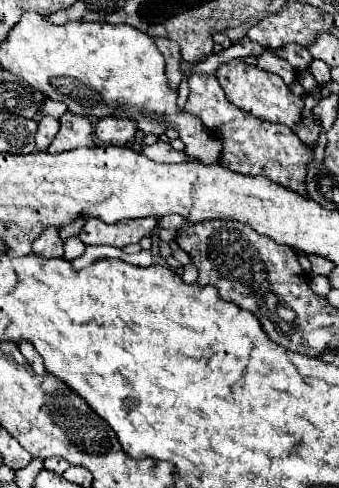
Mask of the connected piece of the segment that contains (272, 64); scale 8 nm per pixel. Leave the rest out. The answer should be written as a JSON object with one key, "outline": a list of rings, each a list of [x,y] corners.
{"outline":[[[269,48],[257,58],[257,66],[261,66],[261,68],[267,70],[267,72],[273,72],[273,74],[281,76],[287,84],[291,84],[291,82],[297,78],[297,74],[295,74],[295,70],[291,68],[291,64],[289,64],[287,60],[279,58],[279,56],[277,56],[273,50],[269,50]]]}

